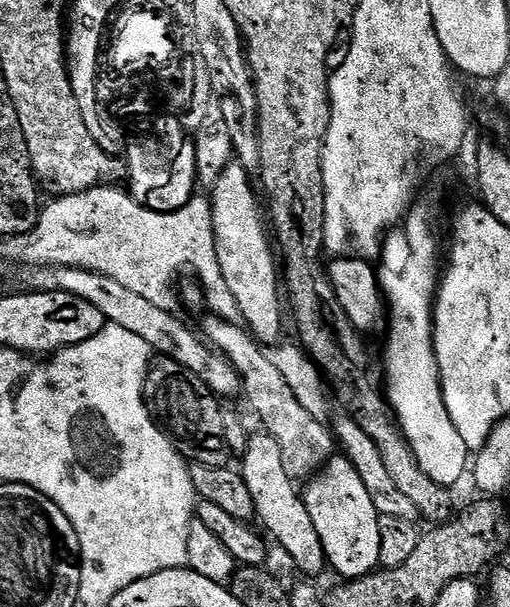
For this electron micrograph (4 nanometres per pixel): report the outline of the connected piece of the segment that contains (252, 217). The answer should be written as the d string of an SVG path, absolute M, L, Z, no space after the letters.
M238 163L230 164L210 190L209 200L217 260L229 291L233 291L233 299L237 299L242 324L260 346L274 346L283 333L283 317L285 321L284 310L283 313L279 310L281 277L277 272L277 257L269 240L265 213L260 198L259 201L255 198L250 175Z

